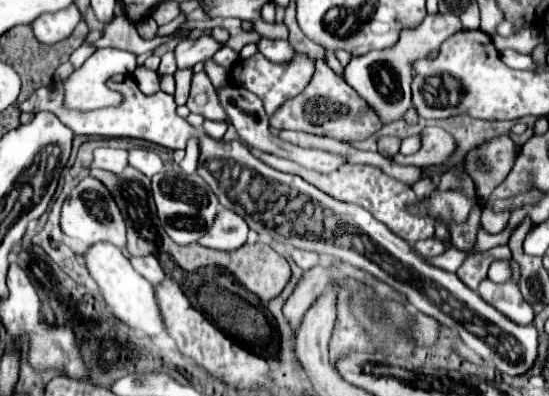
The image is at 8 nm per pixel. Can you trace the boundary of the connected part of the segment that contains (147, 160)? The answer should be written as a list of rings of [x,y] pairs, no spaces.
[[[134,147],[130,149],[130,165],[138,171],[142,171],[146,177],[154,177],[158,171],[162,171],[164,163],[162,159],[150,151],[150,149],[142,149],[142,147]]]

